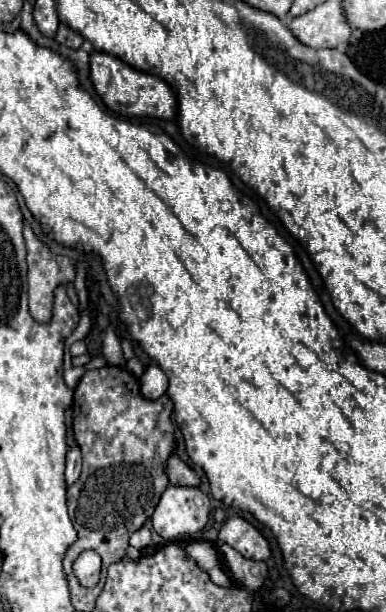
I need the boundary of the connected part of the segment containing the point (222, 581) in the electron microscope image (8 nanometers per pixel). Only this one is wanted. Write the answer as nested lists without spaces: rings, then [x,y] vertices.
[[[193,541],[193,543],[185,543],[185,551],[191,559],[197,561],[197,565],[201,569],[205,569],[211,579],[217,583],[217,585],[223,585],[223,587],[229,587],[233,585],[231,577],[227,575],[227,571],[223,569],[221,561],[219,561],[219,555],[217,551],[213,549],[211,543],[205,543],[205,541]]]

